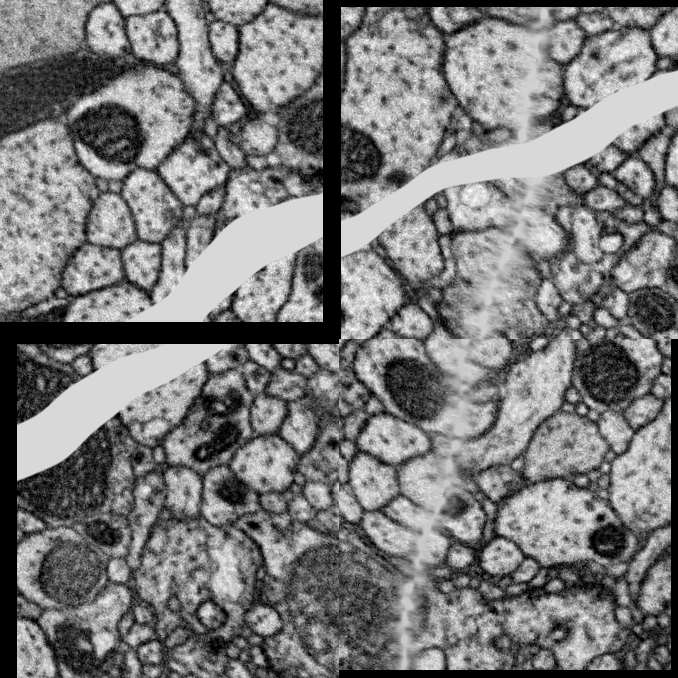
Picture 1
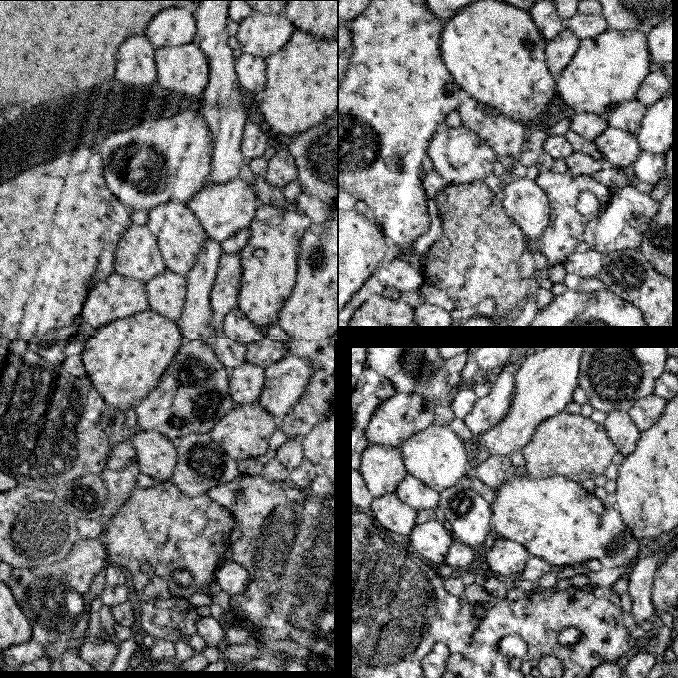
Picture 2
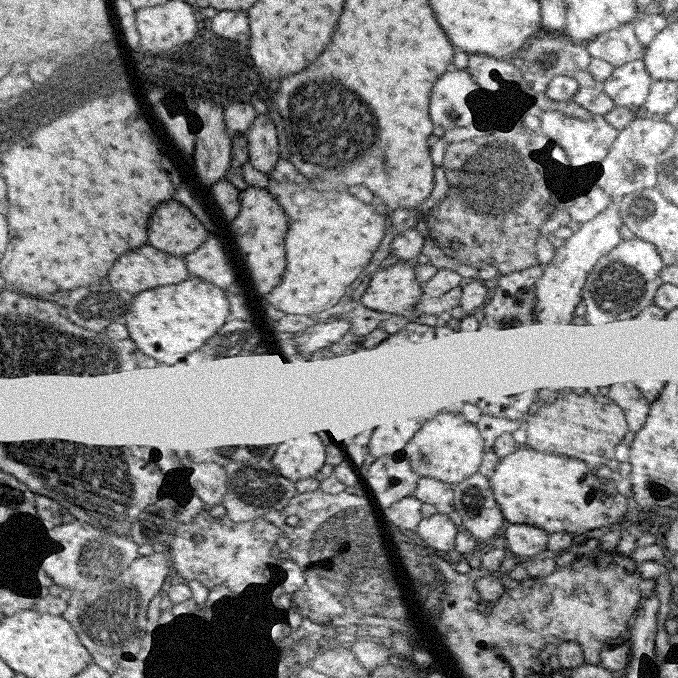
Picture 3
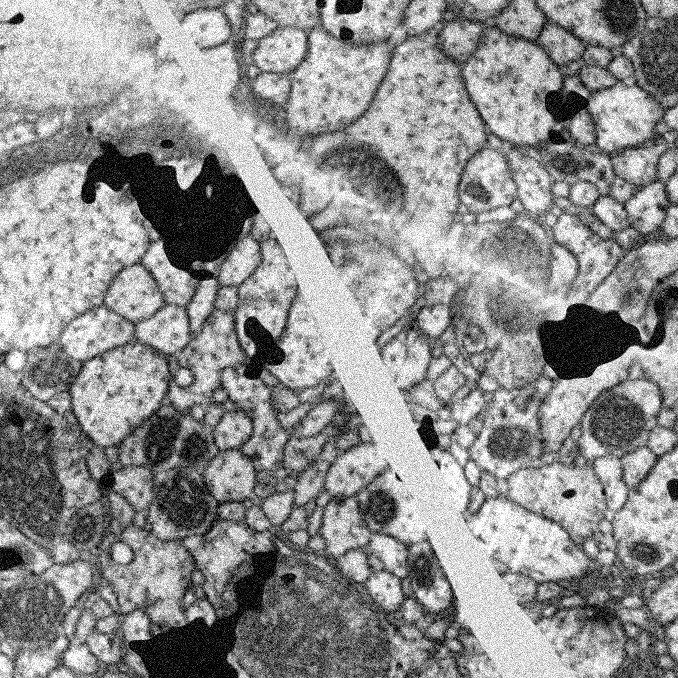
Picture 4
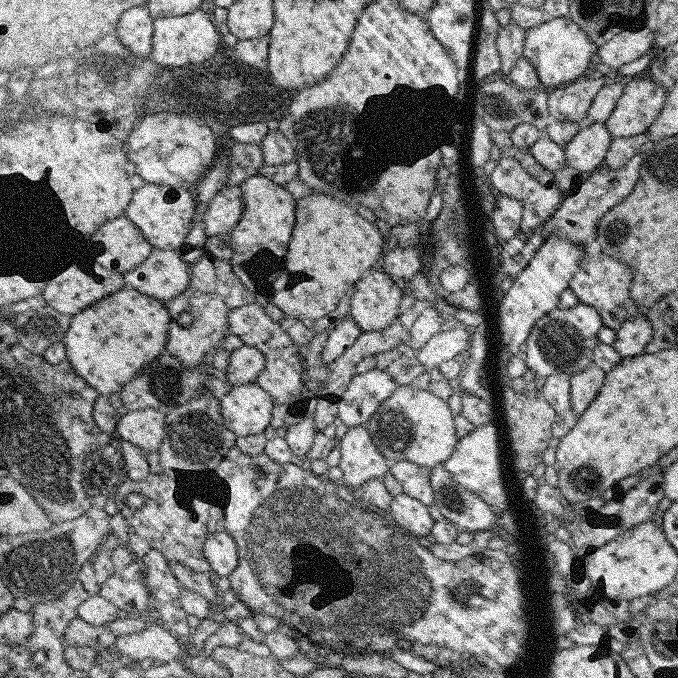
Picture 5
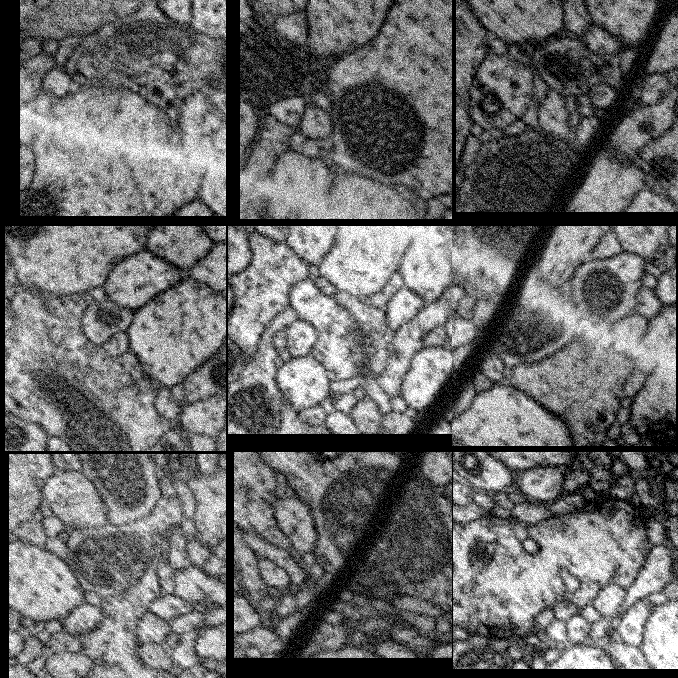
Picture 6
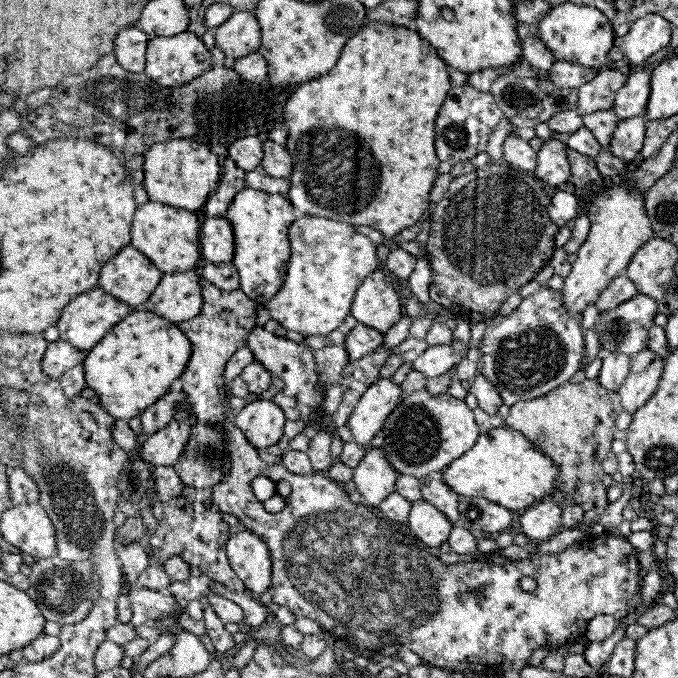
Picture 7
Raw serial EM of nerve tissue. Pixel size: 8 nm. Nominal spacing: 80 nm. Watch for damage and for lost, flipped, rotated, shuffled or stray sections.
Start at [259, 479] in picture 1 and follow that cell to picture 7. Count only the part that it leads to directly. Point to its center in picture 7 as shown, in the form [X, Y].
[263, 422]

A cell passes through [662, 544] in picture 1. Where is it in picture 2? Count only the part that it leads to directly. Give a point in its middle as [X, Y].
[640, 578]

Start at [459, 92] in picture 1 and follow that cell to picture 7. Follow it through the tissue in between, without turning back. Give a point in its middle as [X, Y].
[472, 22]

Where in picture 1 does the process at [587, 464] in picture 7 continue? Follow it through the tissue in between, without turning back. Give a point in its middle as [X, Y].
[566, 445]

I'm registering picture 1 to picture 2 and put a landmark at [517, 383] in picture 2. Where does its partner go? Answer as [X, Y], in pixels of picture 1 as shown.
[514, 383]

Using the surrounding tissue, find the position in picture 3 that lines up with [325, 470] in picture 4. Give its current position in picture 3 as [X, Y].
[364, 437]

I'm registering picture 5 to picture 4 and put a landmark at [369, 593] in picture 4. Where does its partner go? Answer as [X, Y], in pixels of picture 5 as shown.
[396, 518]

